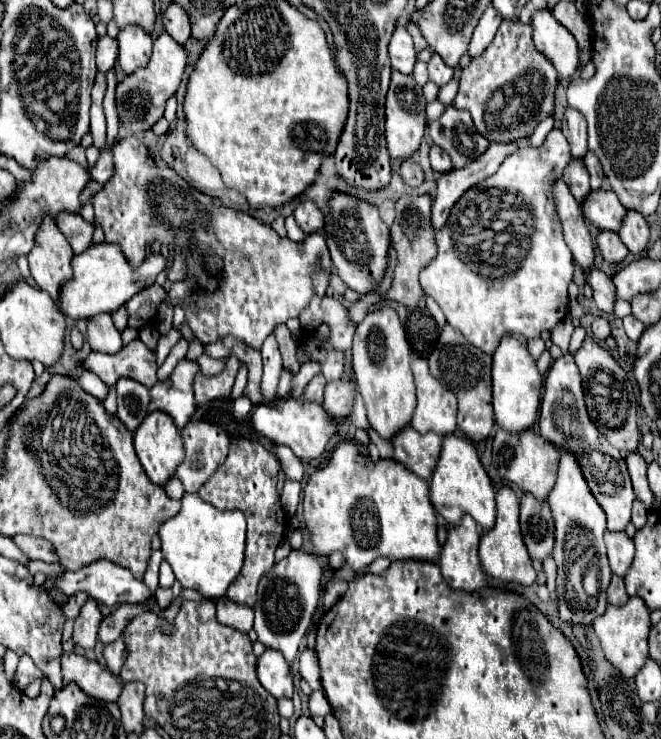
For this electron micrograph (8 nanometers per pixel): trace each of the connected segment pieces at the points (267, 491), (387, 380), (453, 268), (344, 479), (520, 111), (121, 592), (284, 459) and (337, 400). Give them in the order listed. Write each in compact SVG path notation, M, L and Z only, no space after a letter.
M237 436L237 442L231 442L227 460L213 472L213 476L197 492L201 500L215 504L219 510L237 508L247 518L245 562L235 582L227 588L227 598L233 600L235 604L247 604L247 606L255 604L257 584L273 568L275 548L283 540L285 518L279 510L277 472L279 472L279 462L271 452L267 452L259 442L247 436Z
M383 306L369 312L363 322L359 322L353 338L353 370L365 400L367 420L385 440L393 438L403 426L407 426L415 410L415 384L409 360L411 348L393 308Z
M553 128L539 148L521 144L515 154L509 154L501 162L493 176L469 188L457 200L449 220L435 234L437 256L421 270L421 286L439 304L447 322L487 354L495 350L503 332L539 338L541 332L553 330L567 314L567 286L573 280L573 256L563 240L551 184L563 174L569 158L569 142L559 128Z
M343 440L331 460L329 466L311 474L309 484L303 492L303 516L305 528L311 536L313 552L323 556L331 552L341 552L345 556L345 564L353 566L355 570L369 566L375 558L389 558L389 560L439 560L439 542L437 542L437 520L435 510L429 502L429 482L419 478L409 468L401 466L395 460L369 460L357 440Z
M503 20L493 42L461 72L459 92L453 106L471 112L475 128L489 142L511 142L527 138L547 116L553 116L557 70L533 46L533 28L523 22Z
M105 558L91 562L89 566L83 566L79 570L65 570L65 572L57 574L55 588L61 590L65 596L71 596L75 592L87 592L91 598L95 598L107 606L113 606L117 602L143 602L151 596L151 592L143 584L143 580L135 578L129 570L117 566L115 562L109 562Z
M278 445L274 453L281 461L281 464L283 464L283 468L285 468L285 476L289 480L297 480L299 482L303 478L303 464L301 464L301 460L287 446Z
M347 380L329 382L325 386L323 406L329 416L337 416L337 418L347 416L351 404L353 404L353 386L349 386Z

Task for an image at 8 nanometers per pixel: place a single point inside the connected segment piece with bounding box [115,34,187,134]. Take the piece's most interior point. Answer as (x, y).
(140, 98)

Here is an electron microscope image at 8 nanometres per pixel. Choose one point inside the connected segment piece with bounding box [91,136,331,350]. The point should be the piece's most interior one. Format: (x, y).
(265, 280)

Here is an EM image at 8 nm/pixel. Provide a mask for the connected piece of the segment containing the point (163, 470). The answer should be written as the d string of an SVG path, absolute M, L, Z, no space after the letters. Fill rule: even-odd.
M151 412L133 434L135 452L147 476L155 484L165 484L183 460L183 442L169 414Z

